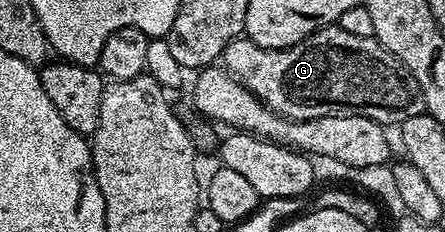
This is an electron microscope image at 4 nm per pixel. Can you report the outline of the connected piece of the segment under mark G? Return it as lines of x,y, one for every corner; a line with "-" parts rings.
337,27
319,29
288,49
266,49
257,47
257,43
252,41
240,39
225,47
221,65
262,105
274,109
289,121
308,121
352,113
373,119
384,127
395,127
399,122
424,112
423,96
417,79
413,79
411,72
375,36
364,39
358,35
349,35
349,31
341,31

